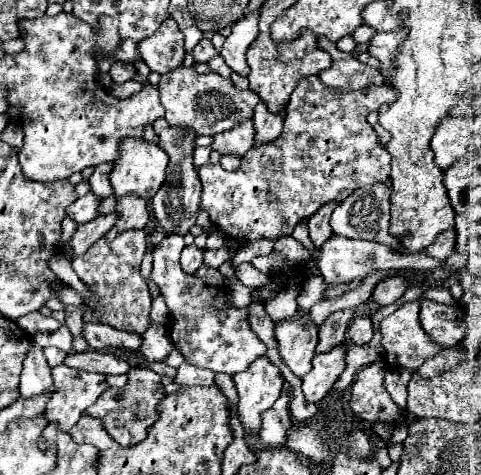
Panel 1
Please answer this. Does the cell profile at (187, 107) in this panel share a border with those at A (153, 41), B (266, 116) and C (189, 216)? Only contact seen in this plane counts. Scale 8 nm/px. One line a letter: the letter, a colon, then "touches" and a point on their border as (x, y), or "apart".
A: touches (172, 70)
B: touches (253, 109)
C: touches (180, 125)

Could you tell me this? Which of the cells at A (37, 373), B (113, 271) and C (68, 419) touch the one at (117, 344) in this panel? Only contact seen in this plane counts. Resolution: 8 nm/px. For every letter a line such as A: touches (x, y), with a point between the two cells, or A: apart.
A: apart
B: touches (109, 326)
C: apart

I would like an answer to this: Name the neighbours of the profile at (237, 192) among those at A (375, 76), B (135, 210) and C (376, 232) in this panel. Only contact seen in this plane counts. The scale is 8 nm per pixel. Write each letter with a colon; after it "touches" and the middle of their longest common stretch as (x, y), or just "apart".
A: touches (348, 89)
B: apart
C: touches (359, 187)

